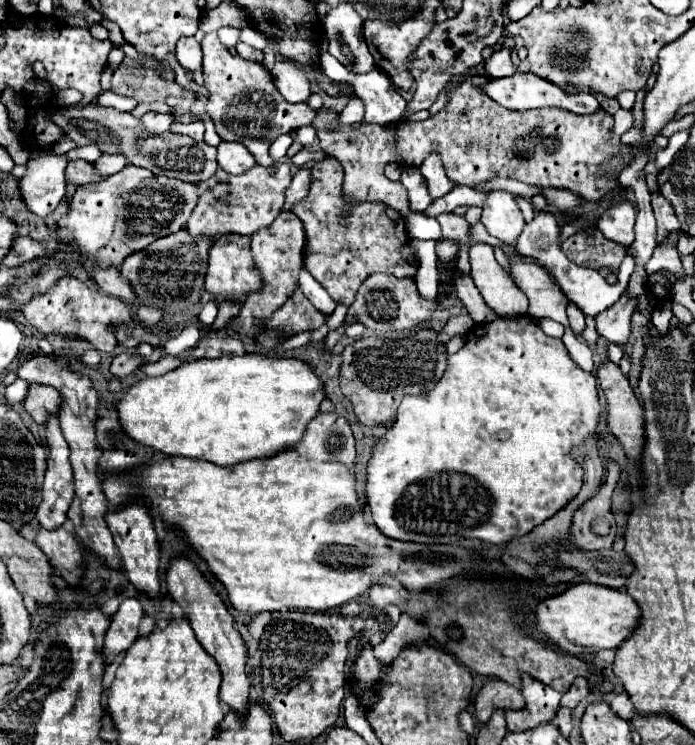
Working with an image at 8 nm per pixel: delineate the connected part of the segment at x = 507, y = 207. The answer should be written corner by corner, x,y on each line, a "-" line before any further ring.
503,190
489,194
483,206
481,222
491,236
507,244
513,244
513,240
521,234
521,228
525,226
525,220
517,206
515,196

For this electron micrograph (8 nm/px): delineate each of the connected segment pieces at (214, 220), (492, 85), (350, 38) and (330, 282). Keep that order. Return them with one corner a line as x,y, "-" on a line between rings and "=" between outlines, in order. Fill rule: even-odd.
275,162
269,168
255,166
245,174
233,176
217,170
209,180
197,184
197,204
187,220
189,234
245,234
251,236
257,228
269,226
283,206
285,188
289,186
291,170
287,162
=
521,72
509,76
509,78
489,80
489,84
485,84
485,92
509,110
531,110
531,108
543,108
543,106
557,106
557,108
565,108
575,114
591,114
599,108
599,102
591,94
567,94
559,86
551,84
549,80
543,80
533,74
521,74
=
341,4
333,12
327,12
323,28
329,38
329,54
345,64
347,70
357,74
375,70
373,56
363,42
363,20
349,8
349,4
=
327,156
313,166
313,188
309,190
309,196
291,210
301,218
307,232
305,268
335,302
351,306
359,286
375,272
393,274
397,278
415,276
417,256
409,246
405,220
393,208
389,210
389,206
381,202
359,202
353,204
349,216
343,216
341,210
345,208
345,198
339,196
341,182
341,164
333,156
-
409,256
413,256
415,264
405,264

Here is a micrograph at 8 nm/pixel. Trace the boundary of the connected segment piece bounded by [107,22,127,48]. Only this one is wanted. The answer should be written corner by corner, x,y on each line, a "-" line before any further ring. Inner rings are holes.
107,22
107,30
109,30
109,40
119,48
119,46
125,46
127,44
127,40
125,40
125,36
121,34
121,30
119,30
119,26
115,24
115,22

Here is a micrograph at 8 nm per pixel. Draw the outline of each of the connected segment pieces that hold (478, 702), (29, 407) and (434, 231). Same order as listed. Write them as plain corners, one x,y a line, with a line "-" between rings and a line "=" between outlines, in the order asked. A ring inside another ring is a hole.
493,678
479,690
473,706
475,706
477,720
485,724
489,720
489,716
493,714
493,708
517,710
517,708
525,706
525,700
523,700
521,690
517,686
507,684
499,678
=
29,384
27,396
23,400
23,410
37,422
43,424
45,416
49,416
49,412
57,412
57,400
61,400
57,396
57,390
53,386
45,386
45,384
=
411,214
411,236
421,240
435,240
442,238
441,226
435,218
427,218
421,214

